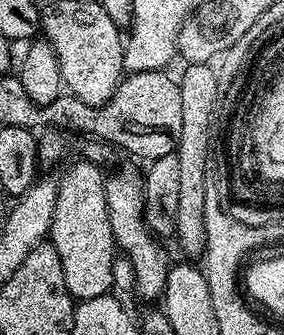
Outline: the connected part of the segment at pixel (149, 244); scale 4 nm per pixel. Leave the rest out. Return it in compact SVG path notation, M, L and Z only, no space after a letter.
M121 168L114 176L105 181L107 190L107 214L111 222L113 236L122 253L129 255L128 267L134 270L134 287L136 295L142 296L145 302L153 302L165 291L171 260L161 249L162 241L149 231L145 224L145 203L143 202L143 176L133 168Z

